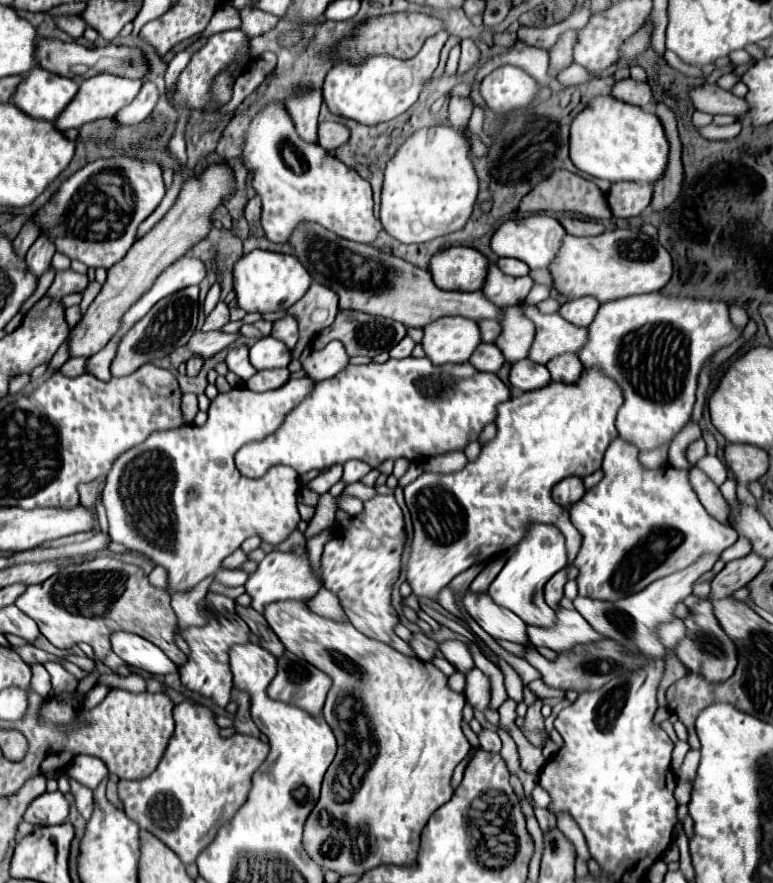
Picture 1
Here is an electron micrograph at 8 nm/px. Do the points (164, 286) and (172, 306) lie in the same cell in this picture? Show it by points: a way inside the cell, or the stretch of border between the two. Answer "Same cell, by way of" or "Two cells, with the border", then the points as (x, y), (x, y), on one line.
Two cells, with the border (115, 355), (122, 336), (126, 335), (126, 332), (139, 319), (142, 319), (155, 306), (155, 303), (191, 285), (199, 286)

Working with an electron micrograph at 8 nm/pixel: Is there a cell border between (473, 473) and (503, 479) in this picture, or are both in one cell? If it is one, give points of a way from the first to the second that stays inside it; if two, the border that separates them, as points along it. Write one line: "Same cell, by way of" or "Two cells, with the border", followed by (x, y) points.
Same cell, by way of (488, 469)

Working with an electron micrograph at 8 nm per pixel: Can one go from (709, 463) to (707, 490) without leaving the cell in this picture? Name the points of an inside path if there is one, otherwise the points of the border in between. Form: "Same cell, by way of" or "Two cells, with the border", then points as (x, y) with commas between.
Two cells, with the border (697, 466), (699, 469), (701, 469), (701, 471), (704, 471), (709, 476), (709, 479), (712, 479), (715, 482), (715, 485), (719, 486)

